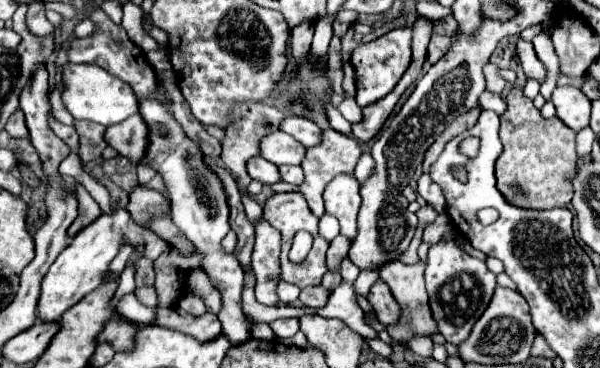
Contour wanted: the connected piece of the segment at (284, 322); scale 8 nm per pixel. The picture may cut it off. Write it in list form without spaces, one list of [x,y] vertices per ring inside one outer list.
[[[278,319],[278,321],[272,321],[270,327],[276,333],[276,337],[292,337],[300,329],[296,319]]]

